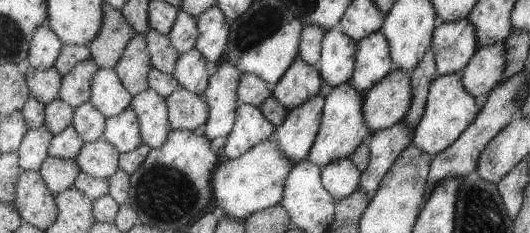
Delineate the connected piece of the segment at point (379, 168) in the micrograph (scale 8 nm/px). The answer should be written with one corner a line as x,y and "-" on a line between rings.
403,122
374,133
369,138
371,162
362,172
360,186
369,199
376,196
381,181
385,180
397,159
413,144
413,137
413,129

